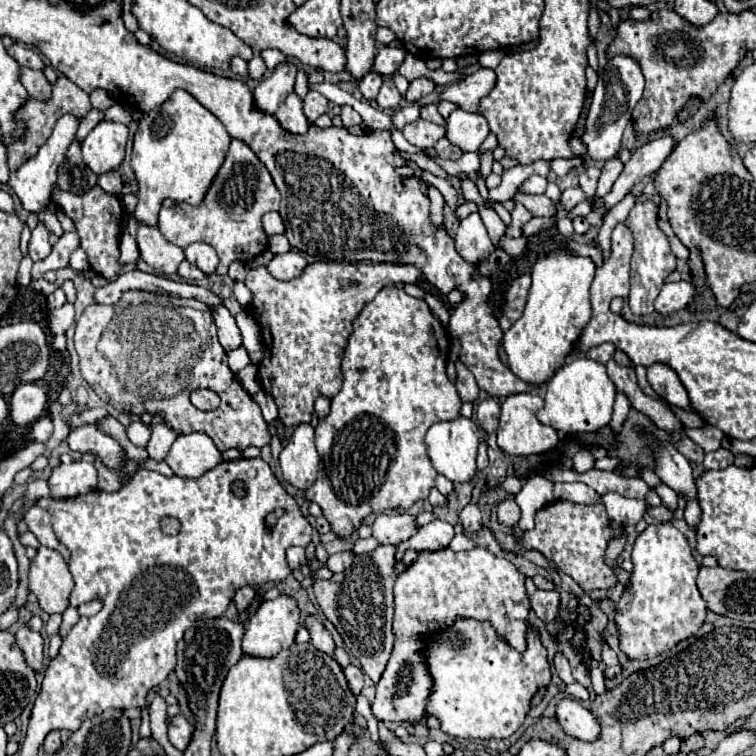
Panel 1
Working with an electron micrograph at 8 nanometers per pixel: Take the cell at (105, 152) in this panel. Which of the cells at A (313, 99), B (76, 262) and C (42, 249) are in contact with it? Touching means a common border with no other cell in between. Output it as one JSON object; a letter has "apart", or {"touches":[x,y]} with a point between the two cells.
{"A":"apart","B":"apart","C":"apart"}

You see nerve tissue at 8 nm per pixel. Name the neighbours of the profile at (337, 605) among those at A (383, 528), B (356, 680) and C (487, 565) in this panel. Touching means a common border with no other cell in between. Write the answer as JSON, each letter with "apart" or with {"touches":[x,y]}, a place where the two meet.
{"A":{"touches":[388,544]},"B":{"touches":[359,666]},"C":{"touches":[391,630]}}

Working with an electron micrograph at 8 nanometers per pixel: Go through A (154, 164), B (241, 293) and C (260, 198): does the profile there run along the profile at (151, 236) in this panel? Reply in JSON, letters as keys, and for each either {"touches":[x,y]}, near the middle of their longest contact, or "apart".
{"A":{"touches":[141,223]},"B":"apart","C":{"touches":[169,240]}}

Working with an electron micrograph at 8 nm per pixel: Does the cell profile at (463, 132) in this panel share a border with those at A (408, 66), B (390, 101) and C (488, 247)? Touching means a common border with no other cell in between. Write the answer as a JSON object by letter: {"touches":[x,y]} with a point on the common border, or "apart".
{"A":"apart","B":"apart","C":"apart"}

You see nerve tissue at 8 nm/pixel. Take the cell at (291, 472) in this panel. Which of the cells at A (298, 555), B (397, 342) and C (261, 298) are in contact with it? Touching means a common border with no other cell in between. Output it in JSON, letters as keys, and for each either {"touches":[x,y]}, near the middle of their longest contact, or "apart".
{"A":"apart","B":{"touches":[320,460]},"C":{"touches":[301,422]}}

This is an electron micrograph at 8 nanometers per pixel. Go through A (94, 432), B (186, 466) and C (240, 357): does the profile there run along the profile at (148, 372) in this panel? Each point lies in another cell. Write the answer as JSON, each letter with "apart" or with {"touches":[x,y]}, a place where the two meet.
{"A":"apart","B":{"touches":[207,436]},"C":{"touches":[228,364]}}

